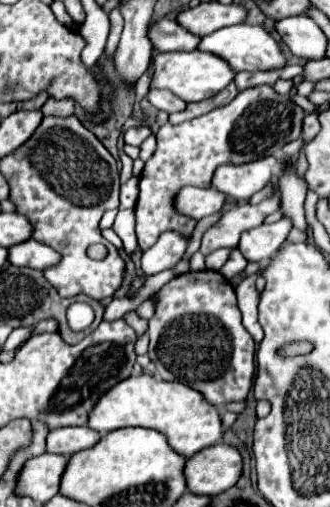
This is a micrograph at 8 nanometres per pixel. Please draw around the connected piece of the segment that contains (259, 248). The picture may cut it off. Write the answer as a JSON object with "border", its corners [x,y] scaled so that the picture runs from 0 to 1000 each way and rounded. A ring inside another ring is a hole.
{"border":[[[858,428],[839,440],[797,440],[791,448],[755,452],[730,460],[724,495],[748,507],[748,515],[791,515],[815,511],[839,499],[839,491],[864,479],[876,456],[882,456],[882,432]]]}

